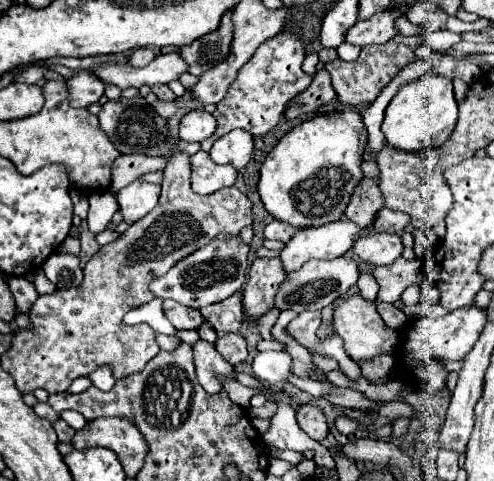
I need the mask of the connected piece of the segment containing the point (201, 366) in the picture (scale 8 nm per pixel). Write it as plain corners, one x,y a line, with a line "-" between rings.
197,340
193,344
193,360
197,368
197,380
209,394
215,394
223,388
219,376
233,378
233,366
223,360
223,356
207,340

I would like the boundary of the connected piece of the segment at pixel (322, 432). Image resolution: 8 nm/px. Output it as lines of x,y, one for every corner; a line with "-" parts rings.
303,404
297,410
297,424
313,440
323,440
329,434
329,426
327,426
323,410
311,404

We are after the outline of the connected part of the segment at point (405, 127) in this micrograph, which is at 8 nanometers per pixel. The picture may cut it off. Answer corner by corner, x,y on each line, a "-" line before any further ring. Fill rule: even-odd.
429,70
421,78
407,82
397,90
393,100
385,110
383,120
383,134
387,144
393,148
401,148
407,152
419,152
423,148
441,146
457,124
457,100
453,96
451,80
439,76
437,72

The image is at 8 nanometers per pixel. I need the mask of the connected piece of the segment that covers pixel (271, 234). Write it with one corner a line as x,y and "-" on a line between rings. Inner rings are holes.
273,220
271,224
265,226
265,238
271,240
281,240
283,244
287,244
291,240
291,236
295,234
295,228
283,220

